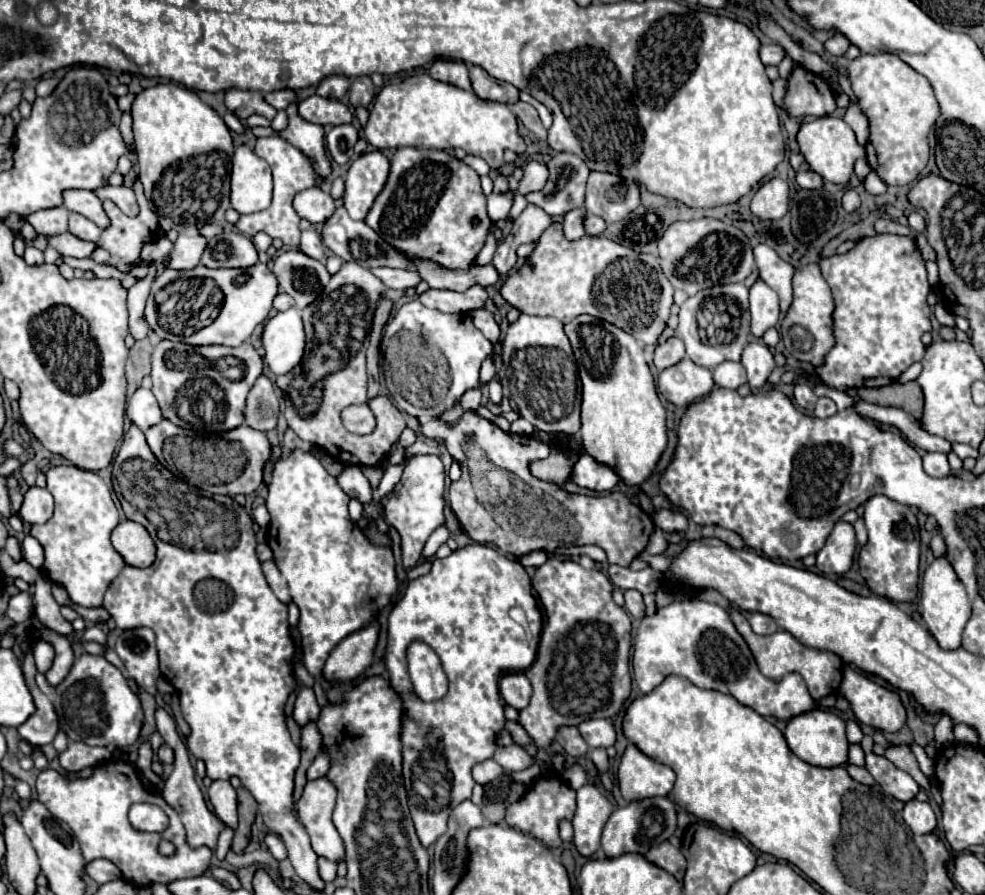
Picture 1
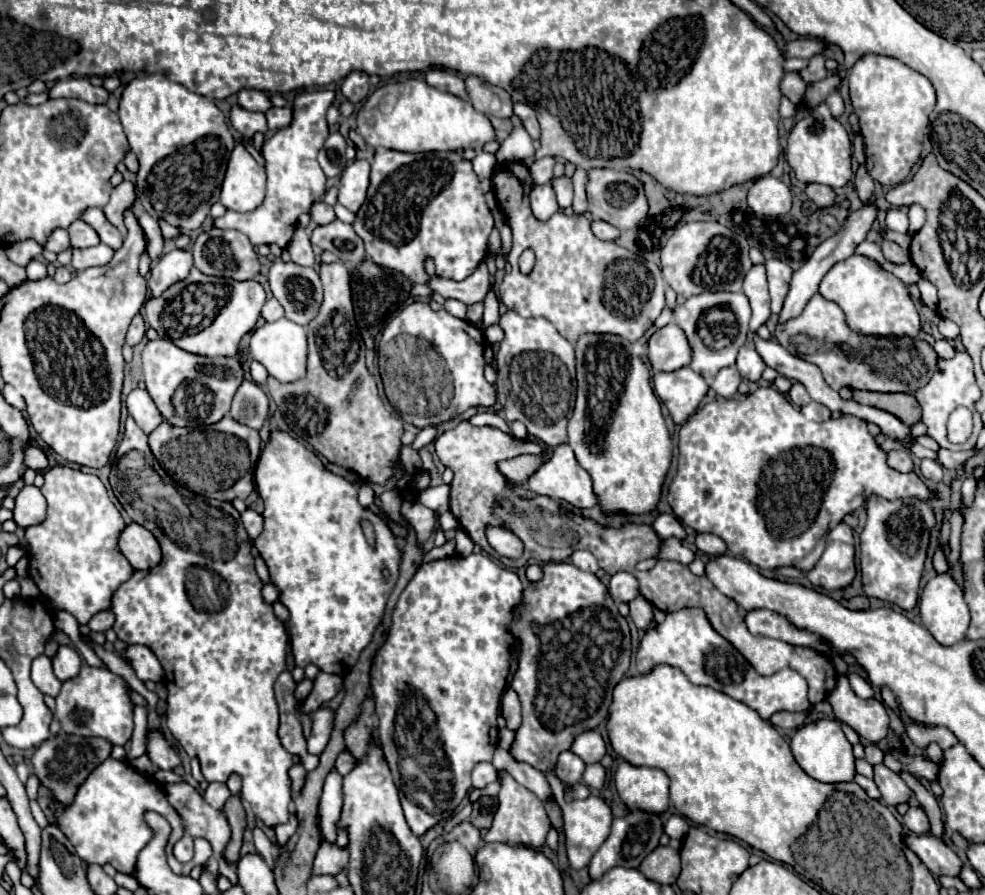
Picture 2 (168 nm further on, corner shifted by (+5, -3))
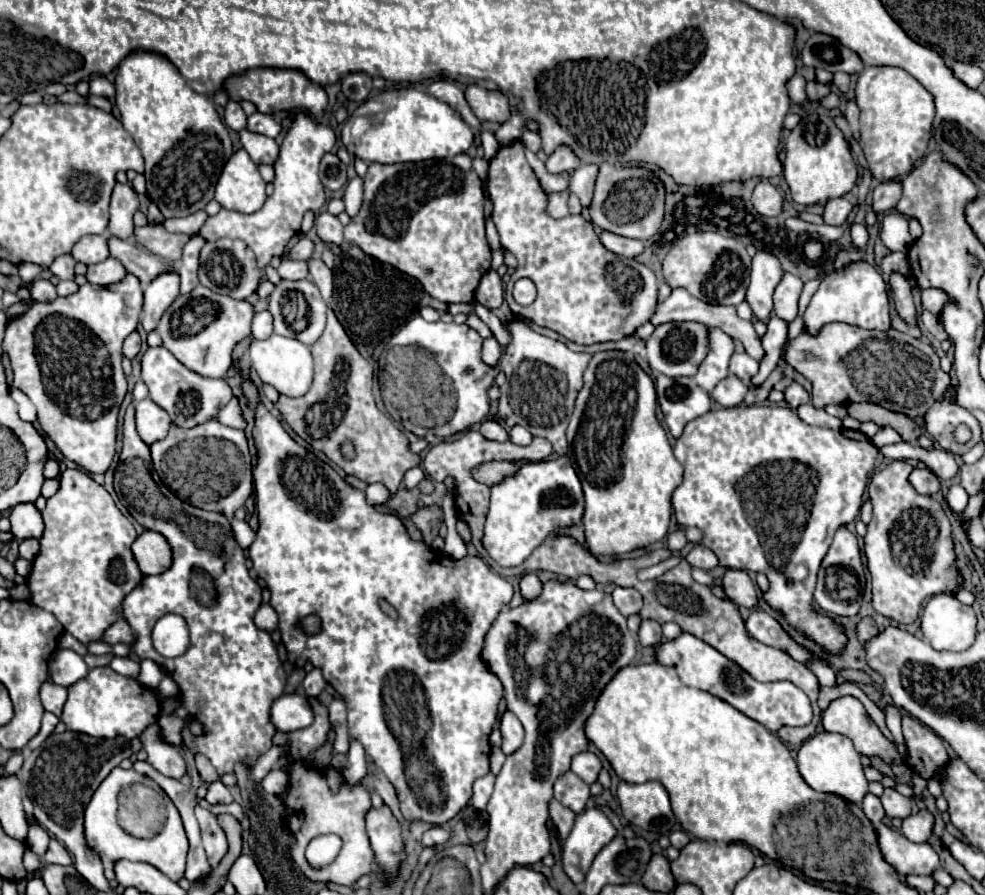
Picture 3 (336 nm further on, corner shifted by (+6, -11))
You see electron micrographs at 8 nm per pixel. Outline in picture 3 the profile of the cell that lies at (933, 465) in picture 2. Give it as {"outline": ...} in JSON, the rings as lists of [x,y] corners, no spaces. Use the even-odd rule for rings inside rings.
{"outline":[[[915,468],[915,470],[911,472],[911,476],[909,476],[909,482],[915,486],[915,490],[917,490],[919,494],[925,494],[925,496],[939,492],[939,488],[941,488],[939,478],[937,478],[931,470],[927,470],[927,468],[925,468],[925,470]]]}

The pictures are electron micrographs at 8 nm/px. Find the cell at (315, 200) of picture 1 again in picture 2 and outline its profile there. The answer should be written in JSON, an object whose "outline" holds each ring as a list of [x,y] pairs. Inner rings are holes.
{"outline":[[[316,202],[316,204],[312,204],[310,216],[312,216],[312,220],[314,220],[316,224],[320,224],[320,226],[336,220],[336,214],[334,214],[332,206],[328,206],[328,204],[324,204],[324,202]]]}

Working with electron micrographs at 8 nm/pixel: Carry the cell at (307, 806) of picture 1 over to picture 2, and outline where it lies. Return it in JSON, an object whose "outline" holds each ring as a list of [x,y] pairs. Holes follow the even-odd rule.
{"outline":[[[332,768],[324,780],[324,792],[320,798],[318,814],[320,814],[320,826],[324,832],[324,838],[330,842],[336,842],[336,822],[340,820],[342,810],[342,774]]]}

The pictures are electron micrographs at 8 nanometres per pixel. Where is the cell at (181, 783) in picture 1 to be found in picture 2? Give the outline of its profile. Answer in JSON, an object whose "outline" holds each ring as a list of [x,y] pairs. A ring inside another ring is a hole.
{"outline":[[[182,782],[182,784],[166,784],[166,794],[168,794],[168,802],[176,808],[176,812],[186,822],[184,836],[174,846],[174,856],[180,862],[188,862],[192,858],[192,840],[194,838],[204,838],[204,840],[208,840],[212,844],[214,856],[220,858],[222,852],[224,852],[224,848],[226,848],[226,844],[228,844],[228,840],[230,840],[230,826],[228,826],[228,820],[224,816],[224,812],[212,810],[212,806],[208,806],[208,802],[204,802],[204,798],[198,794],[198,790],[192,788],[186,782]]]}

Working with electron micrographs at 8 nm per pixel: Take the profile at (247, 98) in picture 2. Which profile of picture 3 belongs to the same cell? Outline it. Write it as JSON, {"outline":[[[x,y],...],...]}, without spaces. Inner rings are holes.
{"outline":[[[229,102],[225,106],[225,124],[237,132],[247,126],[247,114],[243,112],[239,102]]]}

